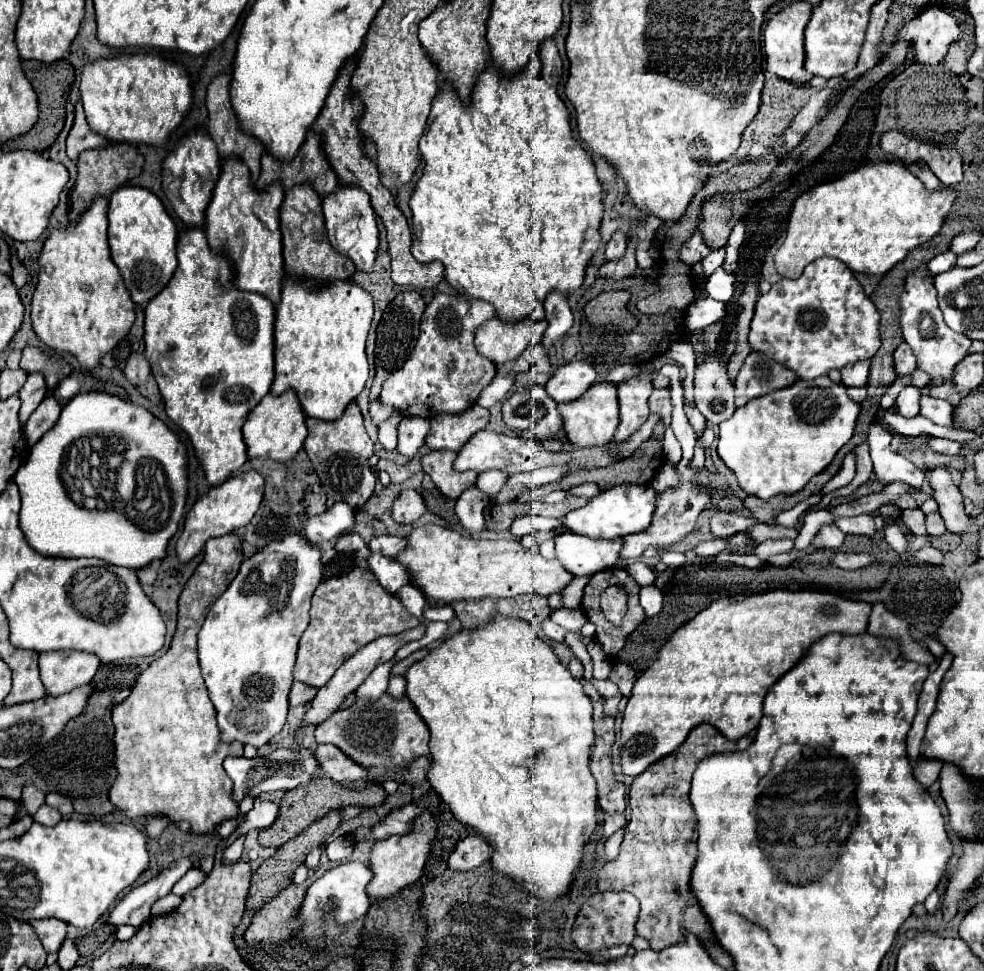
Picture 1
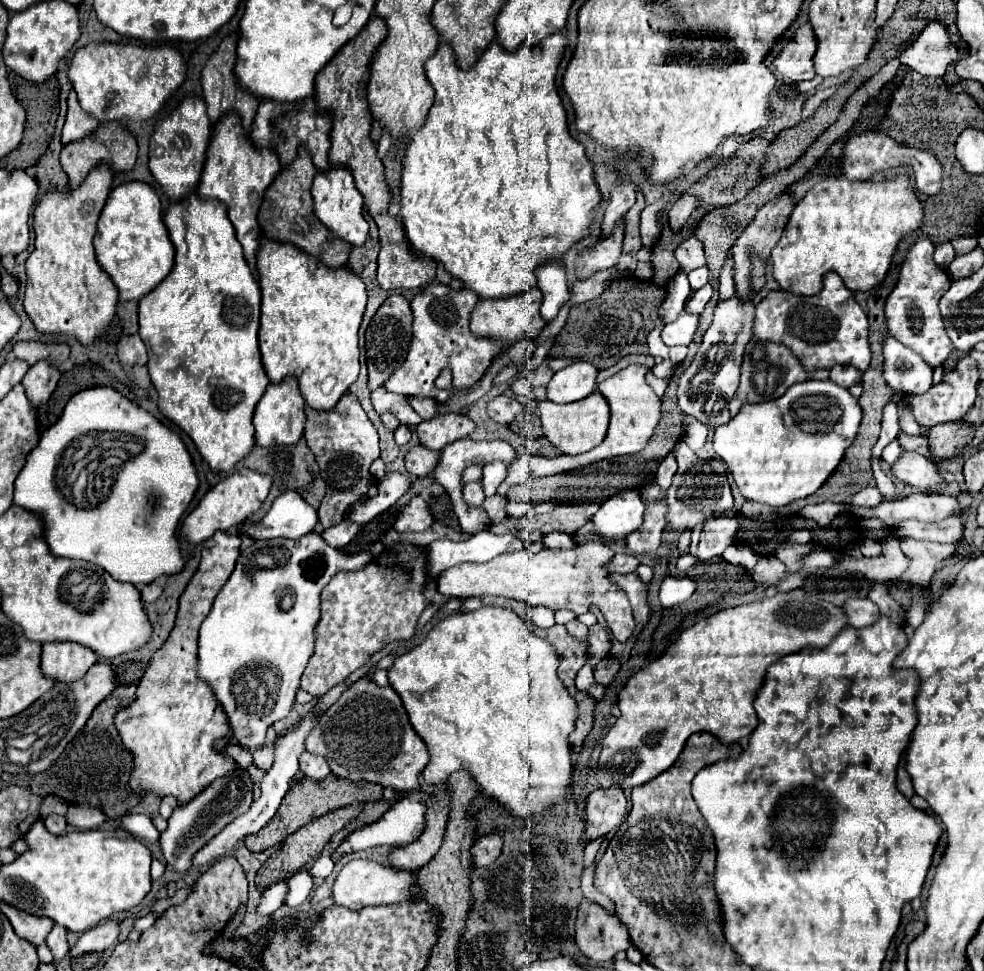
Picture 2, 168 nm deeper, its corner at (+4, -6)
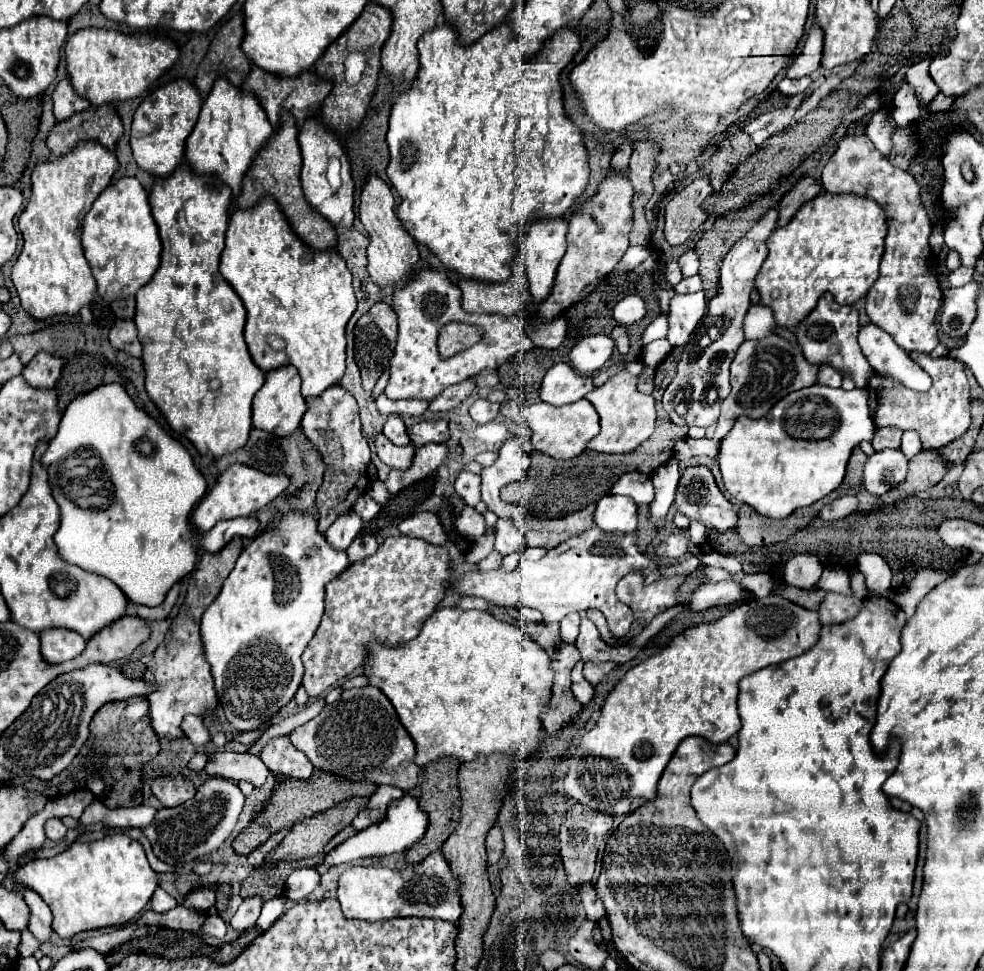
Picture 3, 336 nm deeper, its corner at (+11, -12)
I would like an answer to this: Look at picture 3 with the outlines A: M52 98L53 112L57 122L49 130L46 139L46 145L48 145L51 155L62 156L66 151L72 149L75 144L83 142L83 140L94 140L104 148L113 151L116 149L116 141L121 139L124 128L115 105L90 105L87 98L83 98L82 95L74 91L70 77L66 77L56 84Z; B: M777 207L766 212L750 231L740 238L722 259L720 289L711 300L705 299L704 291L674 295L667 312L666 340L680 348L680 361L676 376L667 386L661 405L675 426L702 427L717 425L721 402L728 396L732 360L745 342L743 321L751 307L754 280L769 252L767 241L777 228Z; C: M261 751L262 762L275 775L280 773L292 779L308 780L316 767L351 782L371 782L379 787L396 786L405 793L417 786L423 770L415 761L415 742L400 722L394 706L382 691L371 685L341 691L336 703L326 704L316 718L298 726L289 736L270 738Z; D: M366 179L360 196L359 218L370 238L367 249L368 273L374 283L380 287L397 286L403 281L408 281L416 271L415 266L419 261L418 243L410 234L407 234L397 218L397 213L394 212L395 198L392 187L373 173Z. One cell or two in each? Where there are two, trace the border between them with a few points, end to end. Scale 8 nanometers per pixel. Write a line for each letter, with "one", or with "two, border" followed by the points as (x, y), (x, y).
A: two, border (91, 105), (86, 109), (73, 113), (64, 120), (57, 121)
B: two, border (708, 301), (700, 321), (689, 335), (685, 344), (680, 348)
C: two, border (289, 736), (288, 740), (315, 766)
D: one

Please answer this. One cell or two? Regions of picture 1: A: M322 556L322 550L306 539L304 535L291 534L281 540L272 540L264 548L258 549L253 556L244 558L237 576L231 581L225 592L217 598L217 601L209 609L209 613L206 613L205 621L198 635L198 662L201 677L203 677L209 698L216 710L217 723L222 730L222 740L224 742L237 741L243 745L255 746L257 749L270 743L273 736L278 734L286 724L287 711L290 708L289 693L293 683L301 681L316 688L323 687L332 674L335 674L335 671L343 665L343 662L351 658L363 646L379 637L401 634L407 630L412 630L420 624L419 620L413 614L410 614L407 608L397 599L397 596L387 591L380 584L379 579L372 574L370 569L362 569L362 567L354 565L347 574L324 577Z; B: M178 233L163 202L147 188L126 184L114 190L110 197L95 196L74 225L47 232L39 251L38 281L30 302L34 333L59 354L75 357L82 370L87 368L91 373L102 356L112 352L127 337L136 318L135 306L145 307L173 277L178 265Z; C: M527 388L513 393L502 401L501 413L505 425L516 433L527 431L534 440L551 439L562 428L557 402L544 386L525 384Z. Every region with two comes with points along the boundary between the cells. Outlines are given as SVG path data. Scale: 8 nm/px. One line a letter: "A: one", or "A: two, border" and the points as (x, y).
A: two, border (326, 577), (312, 593), (309, 620), (299, 638), (292, 670), (295, 681)
B: two, border (109, 197), (107, 206), (108, 250), (130, 299), (135, 305)
C: one

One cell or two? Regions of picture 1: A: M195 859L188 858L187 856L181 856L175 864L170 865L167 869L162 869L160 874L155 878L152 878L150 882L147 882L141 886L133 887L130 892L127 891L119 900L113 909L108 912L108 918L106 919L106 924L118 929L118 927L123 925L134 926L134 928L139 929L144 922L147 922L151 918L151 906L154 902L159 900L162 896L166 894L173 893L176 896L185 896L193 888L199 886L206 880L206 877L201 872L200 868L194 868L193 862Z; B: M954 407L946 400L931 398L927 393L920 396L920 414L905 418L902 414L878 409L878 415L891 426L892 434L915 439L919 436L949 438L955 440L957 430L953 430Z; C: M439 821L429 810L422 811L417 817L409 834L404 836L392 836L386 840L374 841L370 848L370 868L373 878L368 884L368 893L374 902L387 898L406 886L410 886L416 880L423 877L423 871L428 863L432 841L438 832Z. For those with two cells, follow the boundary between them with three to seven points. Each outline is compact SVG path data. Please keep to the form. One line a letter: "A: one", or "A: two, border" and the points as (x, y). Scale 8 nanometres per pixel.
A: two, border (192, 868), (172, 886), (171, 892)
B: two, border (920, 414), (935, 423), (952, 427)
C: one

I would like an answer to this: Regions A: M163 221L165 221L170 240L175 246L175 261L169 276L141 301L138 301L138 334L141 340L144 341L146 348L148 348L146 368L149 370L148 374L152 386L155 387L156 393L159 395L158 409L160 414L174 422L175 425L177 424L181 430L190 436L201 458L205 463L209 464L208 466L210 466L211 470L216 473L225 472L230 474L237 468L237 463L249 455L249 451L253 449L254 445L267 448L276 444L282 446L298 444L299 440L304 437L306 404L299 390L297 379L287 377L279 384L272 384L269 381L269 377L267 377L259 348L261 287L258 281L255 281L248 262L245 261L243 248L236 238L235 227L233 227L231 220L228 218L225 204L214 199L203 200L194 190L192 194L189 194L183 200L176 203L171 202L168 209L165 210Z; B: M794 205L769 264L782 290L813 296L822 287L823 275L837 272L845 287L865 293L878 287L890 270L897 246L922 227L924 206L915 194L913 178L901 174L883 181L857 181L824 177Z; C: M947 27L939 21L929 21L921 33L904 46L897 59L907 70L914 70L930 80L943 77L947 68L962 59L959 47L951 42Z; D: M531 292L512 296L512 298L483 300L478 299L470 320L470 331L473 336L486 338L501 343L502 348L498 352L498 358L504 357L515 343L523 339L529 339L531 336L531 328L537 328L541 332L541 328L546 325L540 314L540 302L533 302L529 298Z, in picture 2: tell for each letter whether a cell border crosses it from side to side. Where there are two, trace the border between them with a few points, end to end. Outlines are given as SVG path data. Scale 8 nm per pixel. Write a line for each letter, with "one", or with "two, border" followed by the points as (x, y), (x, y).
A: two, border (270, 383), (256, 403), (251, 418), (251, 423), (254, 427), (253, 438), (255, 444)
B: one
C: one
D: one

